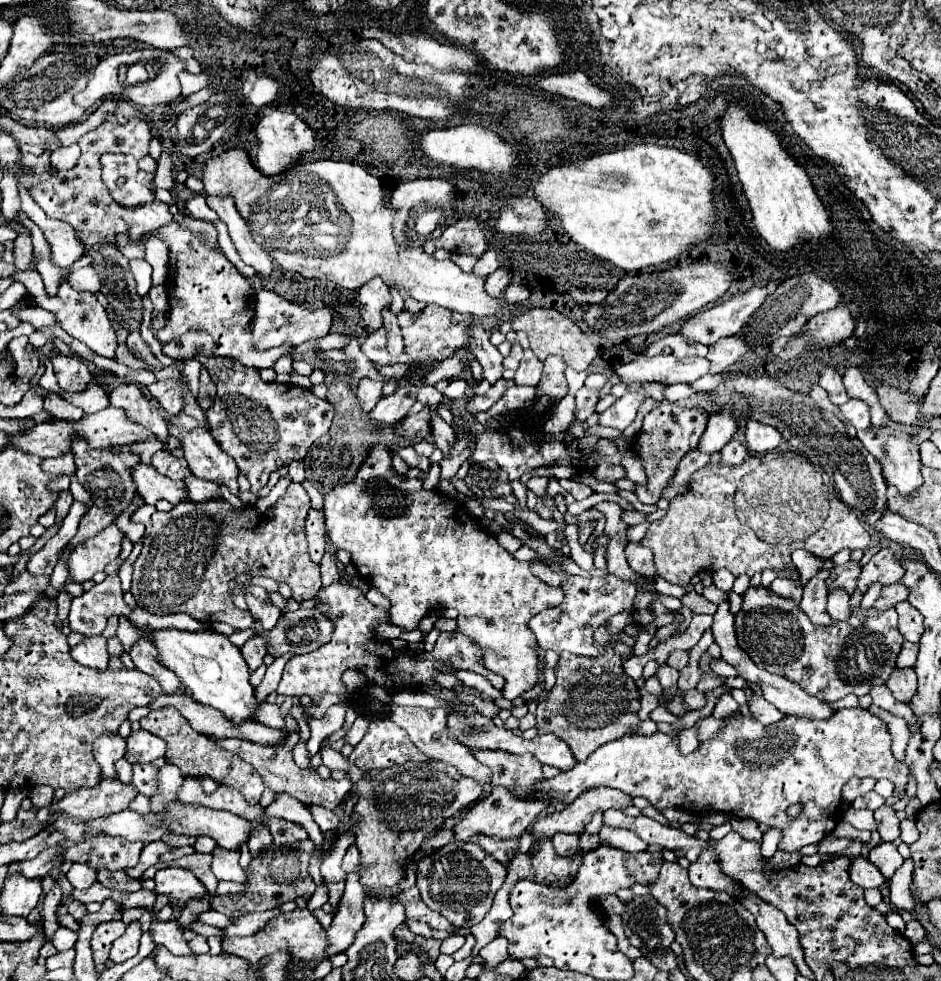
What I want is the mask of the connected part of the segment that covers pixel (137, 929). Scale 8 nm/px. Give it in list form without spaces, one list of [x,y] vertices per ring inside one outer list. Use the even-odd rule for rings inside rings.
[[[138,921],[130,923],[126,927],[126,933],[122,937],[118,937],[114,943],[112,943],[112,953],[110,953],[110,959],[114,963],[124,963],[126,959],[134,957],[138,953],[138,943],[140,943],[140,937],[142,937],[142,927]]]

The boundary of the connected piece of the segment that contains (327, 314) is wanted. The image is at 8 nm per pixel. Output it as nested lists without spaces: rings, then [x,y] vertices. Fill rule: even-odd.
[[[260,291],[256,295],[256,319],[254,319],[254,343],[256,349],[270,349],[282,343],[290,345],[300,345],[310,339],[318,339],[330,333],[332,327],[332,311],[330,305],[324,305],[320,309],[308,311],[296,301],[284,299],[272,291]]]

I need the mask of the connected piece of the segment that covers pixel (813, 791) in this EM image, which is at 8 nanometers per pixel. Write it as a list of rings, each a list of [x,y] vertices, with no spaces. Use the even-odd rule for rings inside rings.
[[[856,707],[856,709],[838,709],[834,717],[826,721],[812,721],[812,719],[800,719],[800,717],[784,717],[774,725],[762,725],[756,719],[750,717],[736,717],[726,719],[724,729],[716,739],[704,741],[702,747],[690,755],[680,755],[678,741],[670,735],[656,733],[656,735],[628,735],[622,739],[616,739],[612,743],[602,745],[596,749],[586,761],[576,763],[574,769],[562,771],[552,779],[542,779],[542,785],[538,785],[538,797],[534,801],[520,801],[514,799],[514,793],[506,793],[502,787],[494,787],[488,797],[484,797],[480,803],[476,803],[464,821],[460,821],[456,831],[456,841],[468,841],[474,833],[486,833],[500,839],[514,839],[520,837],[534,821],[536,817],[546,811],[552,805],[570,805],[576,797],[580,797],[590,787],[614,787],[620,789],[632,797],[644,797],[648,799],[658,811],[666,807],[680,807],[684,811],[698,809],[698,811],[722,811],[732,813],[734,817],[754,819],[756,823],[766,823],[768,827],[778,827],[784,831],[784,839],[780,843],[780,849],[784,851],[798,851],[804,845],[818,843],[826,835],[830,835],[836,825],[842,819],[842,787],[848,783],[850,777],[886,777],[894,783],[896,789],[904,789],[908,781],[908,767],[892,757],[890,751],[892,735],[888,731],[888,725],[870,713],[868,709]],[[802,801],[804,813],[798,819],[786,817],[786,807]]]

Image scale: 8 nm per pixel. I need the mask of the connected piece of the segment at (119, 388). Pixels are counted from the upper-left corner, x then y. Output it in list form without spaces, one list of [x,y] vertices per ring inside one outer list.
[[[120,383],[120,385],[116,385],[112,389],[112,393],[110,393],[110,403],[114,407],[126,409],[128,417],[132,421],[146,425],[162,443],[166,443],[170,439],[160,407],[142,393],[140,385],[136,385],[136,383]]]

